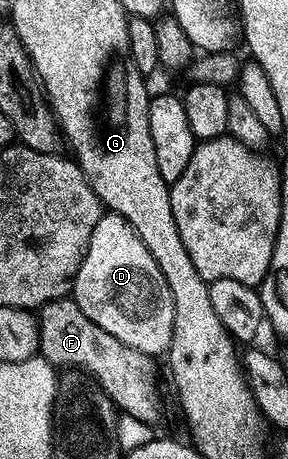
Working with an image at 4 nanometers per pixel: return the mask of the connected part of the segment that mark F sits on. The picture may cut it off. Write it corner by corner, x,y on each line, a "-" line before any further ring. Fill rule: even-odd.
51,300
38,309
40,325
39,355
53,368
77,368
93,376
95,387
103,392
123,415
133,416
143,424
152,424
160,416
160,400
156,397
156,364
153,357
142,354
106,334
102,326
90,322
75,300
-
121,408
121,409
120,409

